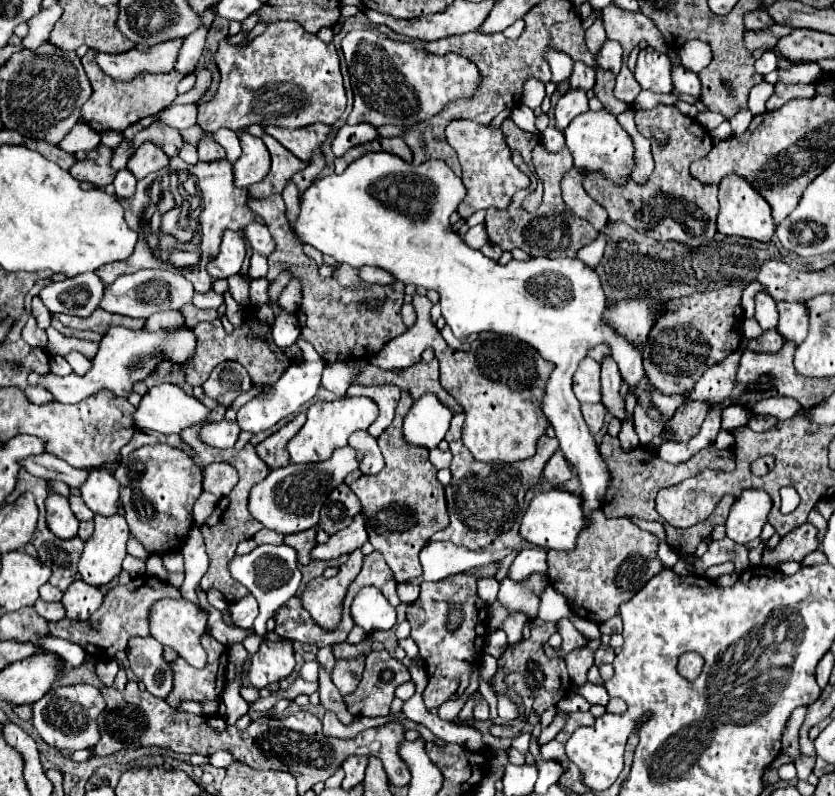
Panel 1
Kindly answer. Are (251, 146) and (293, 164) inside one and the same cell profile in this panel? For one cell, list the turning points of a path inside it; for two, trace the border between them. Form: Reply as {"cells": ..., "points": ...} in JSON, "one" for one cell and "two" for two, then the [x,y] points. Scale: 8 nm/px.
{"cells":"two","points":[[248,189],[252,184],[264,180],[271,168],[270,153],[261,138]]}

